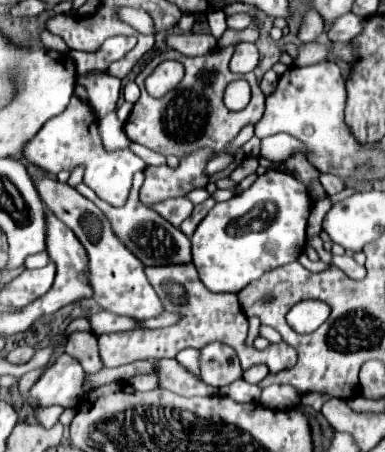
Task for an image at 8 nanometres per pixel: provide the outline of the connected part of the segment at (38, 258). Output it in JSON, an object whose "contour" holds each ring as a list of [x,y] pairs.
{"contour":[[[42,251],[42,253],[36,253],[36,255],[26,257],[24,267],[26,267],[26,269],[38,269],[38,267],[44,267],[48,261],[50,261],[50,259],[48,259],[48,253]]]}

